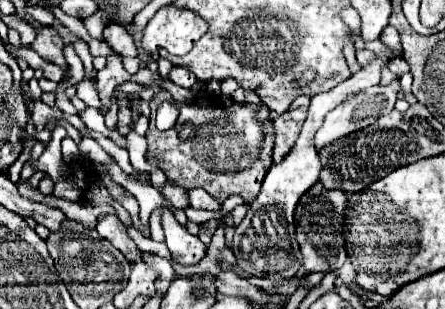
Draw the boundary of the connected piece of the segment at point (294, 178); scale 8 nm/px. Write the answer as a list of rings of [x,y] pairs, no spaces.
[[[374,55],[366,67],[362,67],[358,73],[354,73],[348,81],[334,87],[334,91],[326,91],[326,93],[312,97],[312,103],[308,107],[308,119],[302,127],[302,133],[300,133],[296,145],[284,157],[282,163],[270,167],[264,183],[262,183],[260,195],[248,205],[246,217],[234,231],[234,249],[232,251],[236,255],[236,263],[246,273],[250,273],[254,277],[274,277],[274,279],[290,279],[296,275],[296,271],[302,265],[302,255],[300,255],[296,235],[294,235],[294,209],[296,209],[300,197],[318,181],[318,175],[320,175],[320,163],[318,163],[320,159],[318,159],[318,151],[314,147],[314,135],[320,129],[326,113],[332,111],[342,99],[346,99],[352,93],[364,91],[370,85],[378,85],[382,67],[388,65],[388,61],[390,59],[386,55]]]

